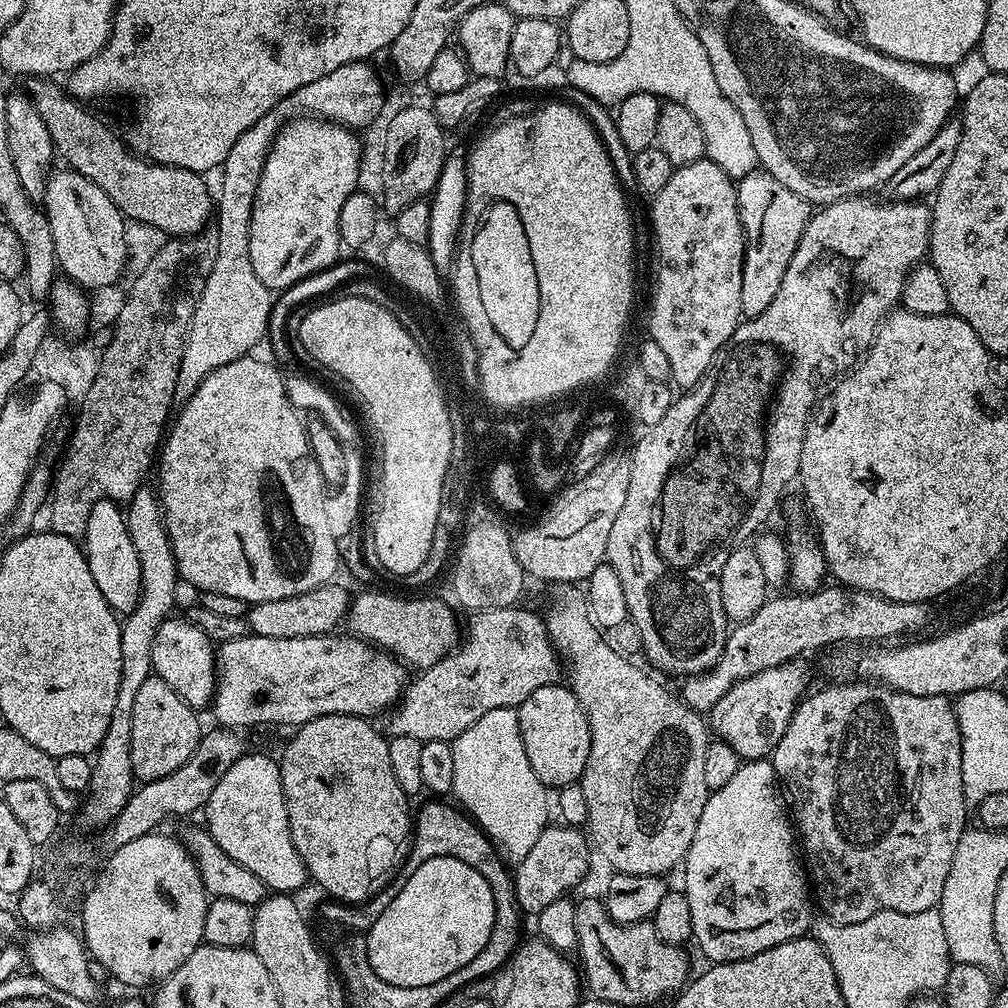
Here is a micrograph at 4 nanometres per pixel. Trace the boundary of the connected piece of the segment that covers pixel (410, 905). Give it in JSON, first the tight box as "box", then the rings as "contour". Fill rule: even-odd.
{"box":[367,856,495,986],"contour":[[[449,856],[431,858],[414,870],[398,898],[367,928],[368,961],[390,986],[430,986],[477,958],[495,921],[490,882],[474,866]]]}

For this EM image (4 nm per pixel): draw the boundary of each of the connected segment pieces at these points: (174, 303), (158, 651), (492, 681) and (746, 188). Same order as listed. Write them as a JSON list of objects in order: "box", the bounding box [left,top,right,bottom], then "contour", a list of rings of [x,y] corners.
[{"box":[48,230,218,541],"contour":[[[205,230],[196,233],[195,236],[182,236],[179,238],[168,238],[161,249],[156,250],[153,257],[150,258],[148,264],[143,265],[139,269],[140,277],[132,284],[132,289],[127,289],[125,305],[122,306],[122,312],[118,314],[118,318],[111,329],[112,341],[104,348],[98,356],[97,378],[94,384],[87,391],[83,403],[79,405],[80,417],[76,420],[76,429],[72,432],[72,441],[68,444],[68,453],[64,456],[64,461],[60,464],[60,472],[55,473],[54,487],[50,492],[50,508],[52,504],[52,513],[49,514],[48,520],[51,531],[62,534],[66,538],[79,541],[83,537],[86,530],[86,522],[90,518],[90,510],[94,510],[94,506],[103,500],[115,500],[117,502],[127,502],[145,483],[144,478],[148,474],[148,467],[153,467],[154,461],[158,456],[158,449],[162,444],[162,437],[166,432],[166,425],[169,423],[170,417],[174,412],[174,386],[178,386],[178,370],[182,362],[182,354],[184,353],[184,343],[188,337],[188,328],[192,325],[192,315],[196,309],[198,298],[202,294],[202,290],[206,286],[206,278],[210,278],[210,270],[214,270],[214,258],[218,258],[218,238],[215,231]]]},{"box":[152,618,217,710],"contour":[[[186,618],[176,619],[164,620],[162,626],[158,626],[158,634],[154,634],[152,671],[193,710],[207,709],[216,694],[217,649],[199,624],[191,624]]]},{"box":[386,606,562,742],"contour":[[[513,606],[510,608],[487,608],[481,612],[473,611],[472,616],[466,620],[466,631],[463,633],[459,645],[452,649],[447,656],[442,657],[434,666],[423,669],[419,673],[420,676],[411,681],[407,685],[402,697],[402,702],[397,703],[395,707],[387,713],[388,728],[386,732],[389,737],[393,736],[409,736],[410,738],[418,738],[422,742],[425,740],[446,740],[454,741],[464,733],[470,726],[474,726],[474,722],[478,722],[478,718],[482,718],[482,714],[490,714],[490,710],[498,710],[499,708],[515,708],[519,709],[522,702],[526,702],[526,698],[530,698],[530,694],[534,694],[534,690],[542,690],[542,686],[547,684],[559,684],[562,680],[562,661],[556,654],[556,647],[553,646],[552,640],[548,636],[548,628],[545,621],[536,612],[530,612],[521,606]]]},{"box":[736,170,810,320],"contour":[[[763,170],[746,174],[739,180],[736,197],[744,231],[740,314],[744,320],[752,320],[762,314],[770,302],[774,302],[774,294],[778,294],[778,286],[782,286],[786,266],[790,266],[790,258],[794,258],[794,250],[798,250],[798,242],[808,225],[810,205],[798,194],[794,194],[794,190],[786,190],[778,178]]]}]

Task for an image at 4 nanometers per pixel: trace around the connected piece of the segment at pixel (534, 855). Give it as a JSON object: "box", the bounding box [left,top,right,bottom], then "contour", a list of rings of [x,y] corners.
{"box":[515,827,589,914],"contour":[[[545,827],[544,832],[538,834],[538,842],[534,842],[530,854],[526,854],[526,858],[522,858],[522,862],[515,865],[516,905],[520,907],[521,913],[535,914],[546,910],[550,902],[568,894],[568,891],[588,872],[589,837],[579,828],[552,827]]]}

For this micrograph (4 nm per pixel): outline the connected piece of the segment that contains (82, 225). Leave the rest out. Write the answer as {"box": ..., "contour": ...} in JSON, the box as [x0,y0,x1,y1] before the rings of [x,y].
{"box":[42,170,129,290],"contour":[[[71,170],[53,171],[45,182],[42,209],[54,238],[54,254],[59,271],[84,290],[115,285],[129,263],[125,236],[126,217],[110,202],[106,190],[94,186],[90,178]]]}

